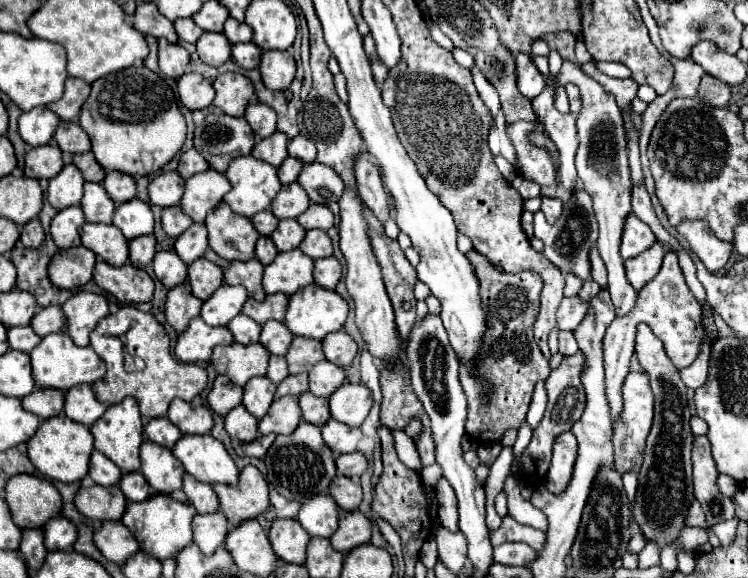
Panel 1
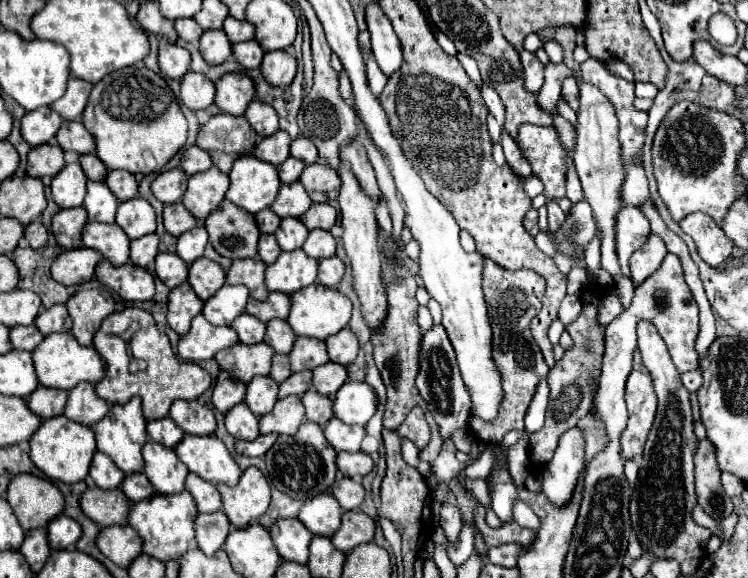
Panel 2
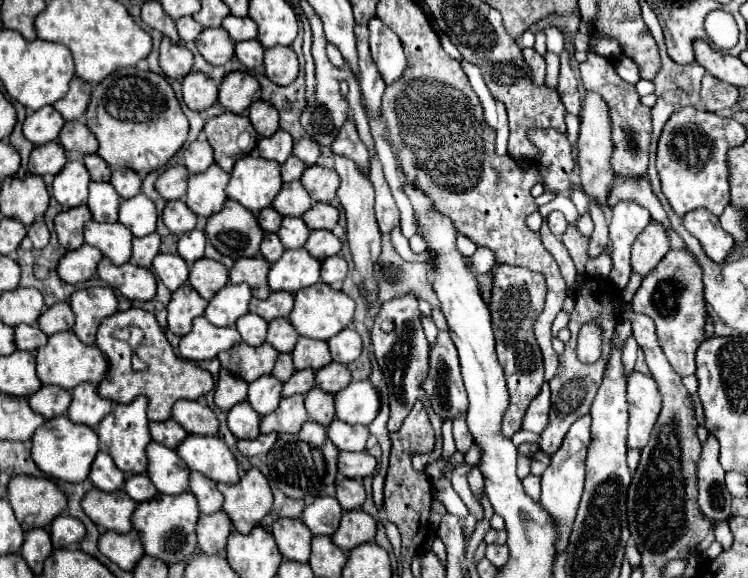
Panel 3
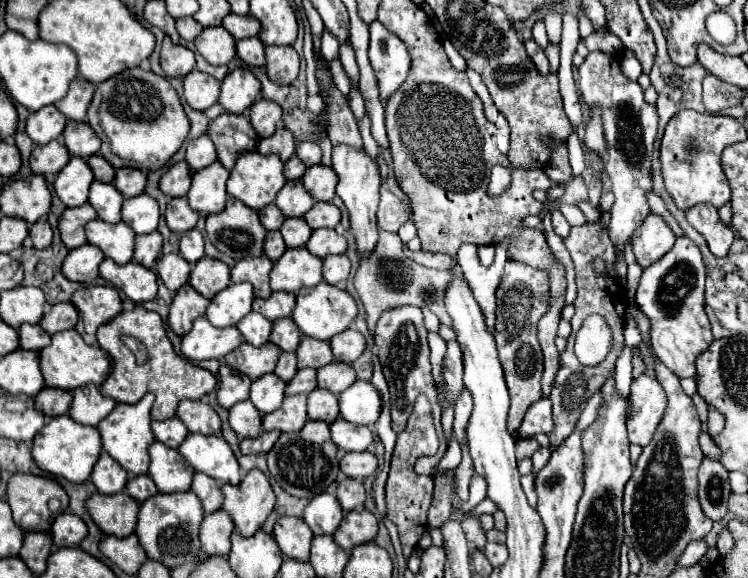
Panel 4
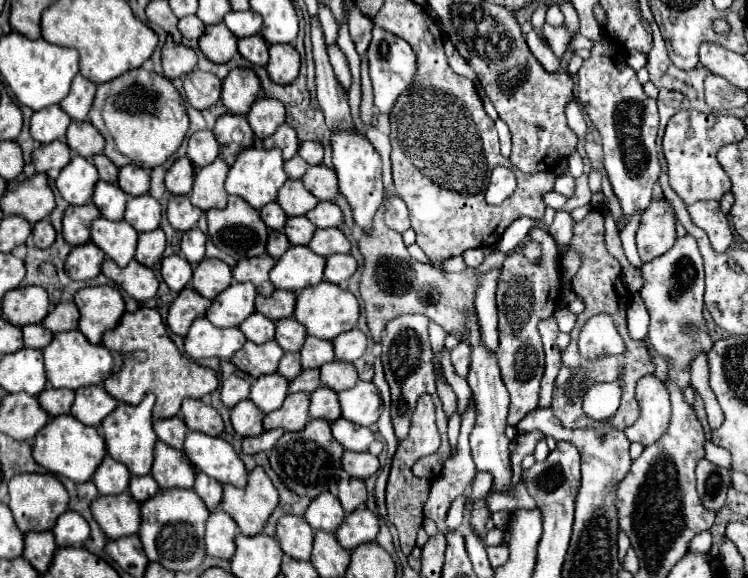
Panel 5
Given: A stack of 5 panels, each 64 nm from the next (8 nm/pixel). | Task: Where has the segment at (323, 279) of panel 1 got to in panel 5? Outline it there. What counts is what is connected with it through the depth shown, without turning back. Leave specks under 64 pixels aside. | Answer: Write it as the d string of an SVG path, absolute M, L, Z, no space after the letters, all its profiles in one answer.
M332 254L326 258L324 278L332 284L346 282L356 272L356 260L350 254Z

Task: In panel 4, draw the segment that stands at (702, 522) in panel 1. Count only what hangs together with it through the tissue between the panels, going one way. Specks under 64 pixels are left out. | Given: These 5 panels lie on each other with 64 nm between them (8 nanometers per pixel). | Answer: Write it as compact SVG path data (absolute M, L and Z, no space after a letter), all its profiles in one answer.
M724 528L720 534L718 534L718 550L720 550L720 554L724 556L724 554L728 554L730 550L732 550L732 536L730 536L730 532Z

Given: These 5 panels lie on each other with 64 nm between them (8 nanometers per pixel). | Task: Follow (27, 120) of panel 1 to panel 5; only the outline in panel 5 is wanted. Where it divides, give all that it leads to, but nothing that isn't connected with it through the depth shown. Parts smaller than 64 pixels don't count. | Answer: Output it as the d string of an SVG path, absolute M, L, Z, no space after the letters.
M48 106L34 112L30 120L30 134L36 142L48 144L64 138L68 124L70 124L70 116L60 106Z

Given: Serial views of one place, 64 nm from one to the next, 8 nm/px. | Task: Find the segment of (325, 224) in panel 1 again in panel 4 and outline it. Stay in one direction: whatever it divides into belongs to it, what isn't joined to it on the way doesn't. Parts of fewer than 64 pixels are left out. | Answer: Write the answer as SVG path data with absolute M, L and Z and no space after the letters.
M316 202L306 214L304 220L312 230L316 228L334 228L340 222L340 210L332 202Z

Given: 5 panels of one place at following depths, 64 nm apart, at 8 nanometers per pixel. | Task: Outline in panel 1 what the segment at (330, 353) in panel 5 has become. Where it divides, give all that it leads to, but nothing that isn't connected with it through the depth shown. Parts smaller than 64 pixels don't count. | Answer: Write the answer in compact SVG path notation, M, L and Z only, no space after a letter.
M294 336L292 344L286 352L286 362L288 362L288 372L290 374L300 374L300 372L310 372L314 364L324 360L322 344L312 338L302 338Z

